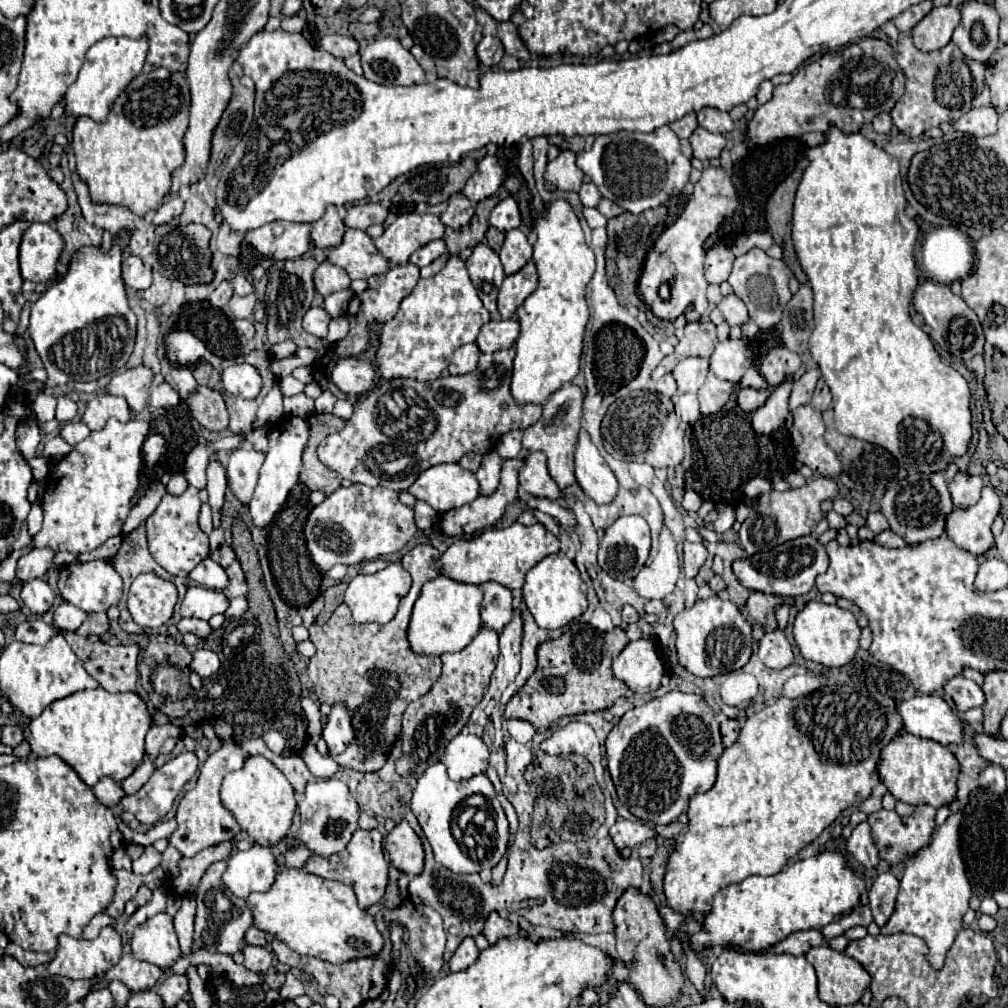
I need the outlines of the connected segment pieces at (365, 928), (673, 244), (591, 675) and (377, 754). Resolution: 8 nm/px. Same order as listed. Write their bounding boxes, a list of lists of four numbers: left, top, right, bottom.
[[247,867,383,965],[637,167,739,321],[505,621,629,731],[307,545,441,771]]

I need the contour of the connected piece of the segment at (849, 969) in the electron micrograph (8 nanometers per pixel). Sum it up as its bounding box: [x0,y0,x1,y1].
[805,945,871,1007]

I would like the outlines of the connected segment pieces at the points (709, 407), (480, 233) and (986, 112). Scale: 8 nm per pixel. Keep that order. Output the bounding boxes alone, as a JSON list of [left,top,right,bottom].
[[697,373,733,415],[445,197,497,257],[953,107,997,137]]

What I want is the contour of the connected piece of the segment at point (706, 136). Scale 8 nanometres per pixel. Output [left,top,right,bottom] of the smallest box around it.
[689,127,725,161]

